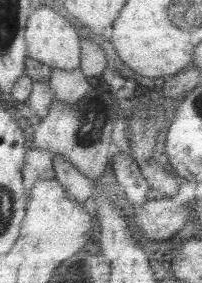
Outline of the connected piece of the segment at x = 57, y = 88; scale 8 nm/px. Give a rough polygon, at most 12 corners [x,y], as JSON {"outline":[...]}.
{"outline":[[79,68],[52,69],[48,80],[53,102],[81,102],[93,86]]}

